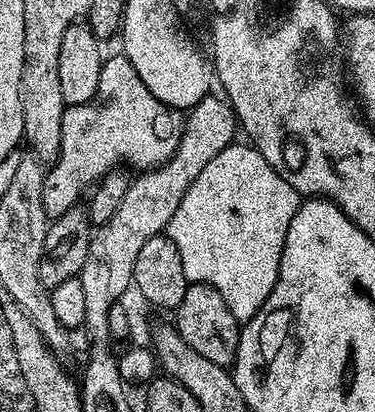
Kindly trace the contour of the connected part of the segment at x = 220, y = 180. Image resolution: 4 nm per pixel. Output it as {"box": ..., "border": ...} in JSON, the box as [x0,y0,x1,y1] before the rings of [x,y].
{"box":[164,144,300,324],"border":[[[235,144],[224,148],[224,152],[218,153],[203,168],[200,176],[196,176],[192,188],[188,188],[188,192],[184,192],[184,200],[180,200],[180,208],[176,208],[176,213],[172,215],[172,220],[166,225],[164,231],[166,237],[172,240],[172,244],[176,244],[176,252],[180,252],[180,264],[184,264],[184,276],[187,283],[206,282],[212,288],[216,288],[216,292],[220,292],[220,296],[224,296],[224,304],[228,304],[228,312],[232,312],[232,316],[236,316],[236,320],[240,324],[251,322],[274,290],[280,272],[280,256],[284,252],[284,240],[288,236],[288,226],[292,224],[292,218],[296,216],[300,205],[300,196],[292,188],[292,184],[288,184],[288,180],[284,180],[284,176],[280,176],[280,172],[276,172],[276,168],[272,168],[272,164],[268,164],[268,160],[264,160],[264,156],[254,145],[245,145]]]}

